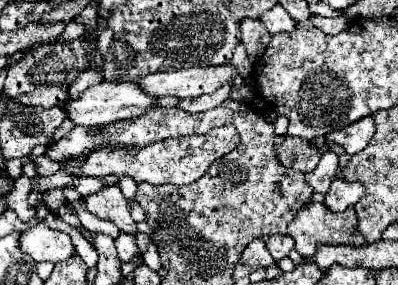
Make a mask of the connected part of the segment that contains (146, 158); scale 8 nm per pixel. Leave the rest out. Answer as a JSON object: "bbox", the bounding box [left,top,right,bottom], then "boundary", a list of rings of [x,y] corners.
{"bbox":[26,126,240,184],"boundary":[[[220,126],[210,130],[208,134],[192,134],[192,136],[184,136],[184,138],[176,138],[176,140],[164,140],[164,142],[156,142],[150,144],[138,152],[134,150],[98,150],[92,152],[86,160],[78,160],[78,158],[70,158],[64,164],[62,162],[54,162],[46,156],[28,156],[26,162],[32,162],[38,176],[52,176],[60,170],[72,174],[72,176],[108,176],[108,174],[126,174],[130,178],[134,178],[136,182],[150,182],[150,184],[190,184],[194,180],[198,180],[200,176],[206,174],[206,170],[210,168],[210,164],[218,158],[222,158],[224,154],[228,154],[232,148],[236,148],[240,142],[238,132],[232,130],[232,126]]]}

